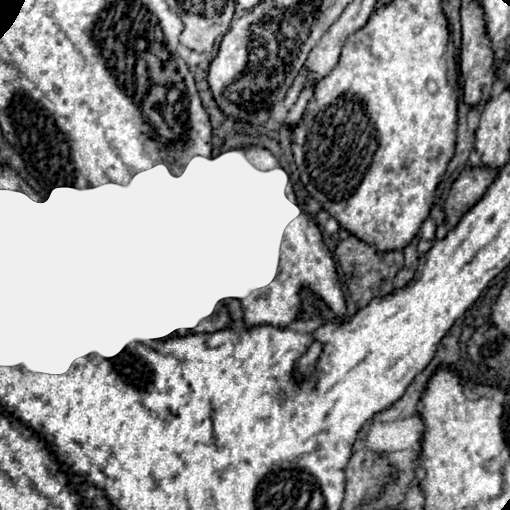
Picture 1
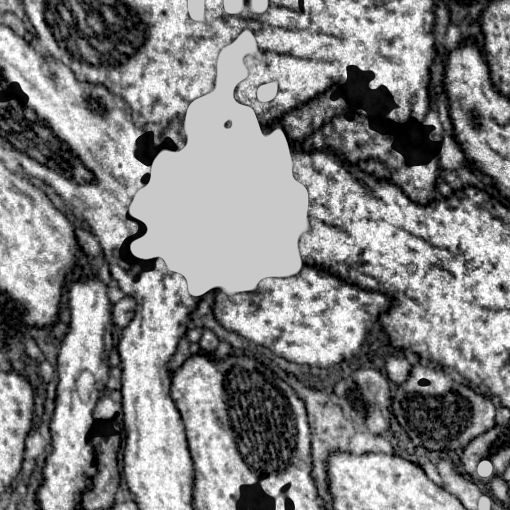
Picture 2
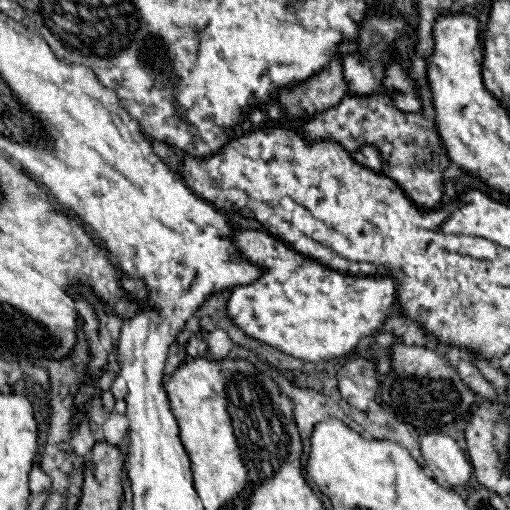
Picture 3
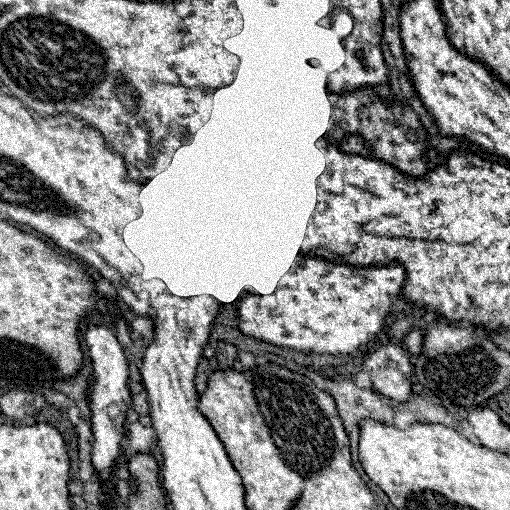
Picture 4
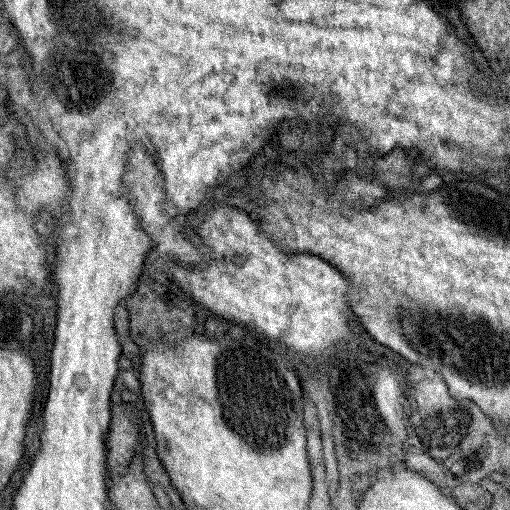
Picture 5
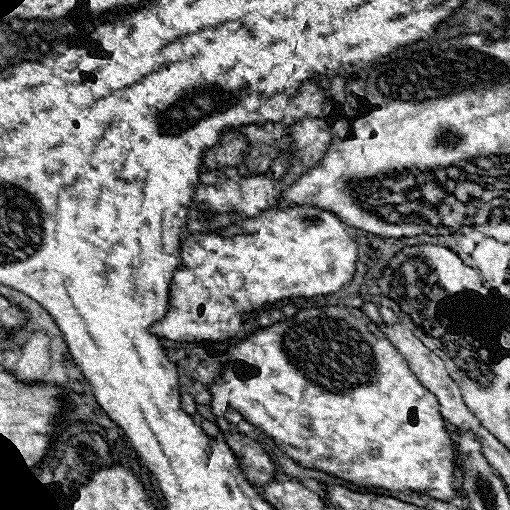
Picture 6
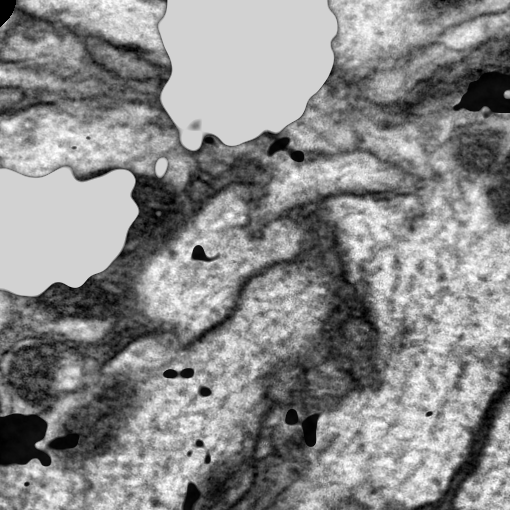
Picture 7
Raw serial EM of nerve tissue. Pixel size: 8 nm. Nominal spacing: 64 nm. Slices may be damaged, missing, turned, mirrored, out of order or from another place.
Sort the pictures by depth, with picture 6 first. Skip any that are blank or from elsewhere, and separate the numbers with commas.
6, 1, 5, 7, 2, 4, 3

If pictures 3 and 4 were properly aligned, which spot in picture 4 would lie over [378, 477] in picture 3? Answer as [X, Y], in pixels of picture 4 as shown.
[427, 457]

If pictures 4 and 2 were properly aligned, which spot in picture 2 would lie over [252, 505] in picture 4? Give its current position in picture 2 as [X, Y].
[203, 500]

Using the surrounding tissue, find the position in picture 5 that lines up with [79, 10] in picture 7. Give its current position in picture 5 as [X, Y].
[84, 503]

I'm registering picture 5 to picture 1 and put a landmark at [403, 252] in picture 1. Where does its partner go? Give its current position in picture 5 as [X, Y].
[138, 345]

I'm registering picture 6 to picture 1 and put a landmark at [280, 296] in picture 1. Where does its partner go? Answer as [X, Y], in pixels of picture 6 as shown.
[205, 278]

